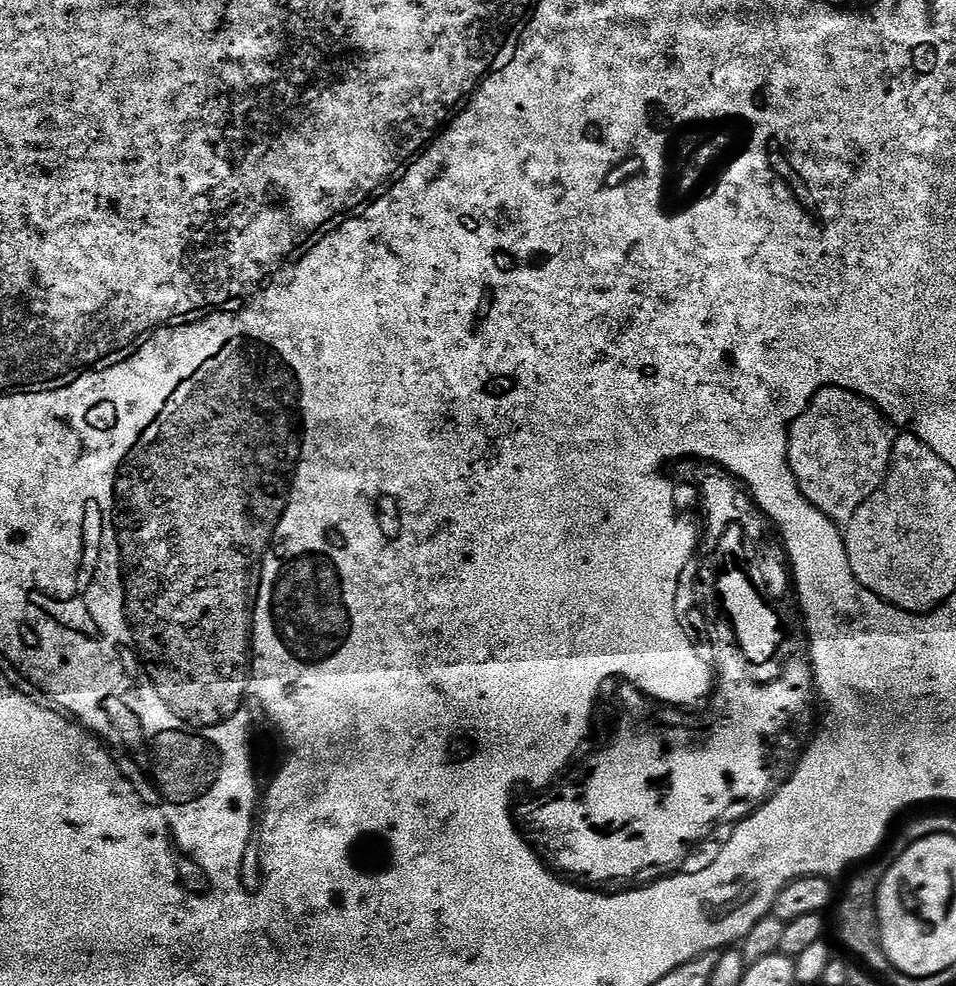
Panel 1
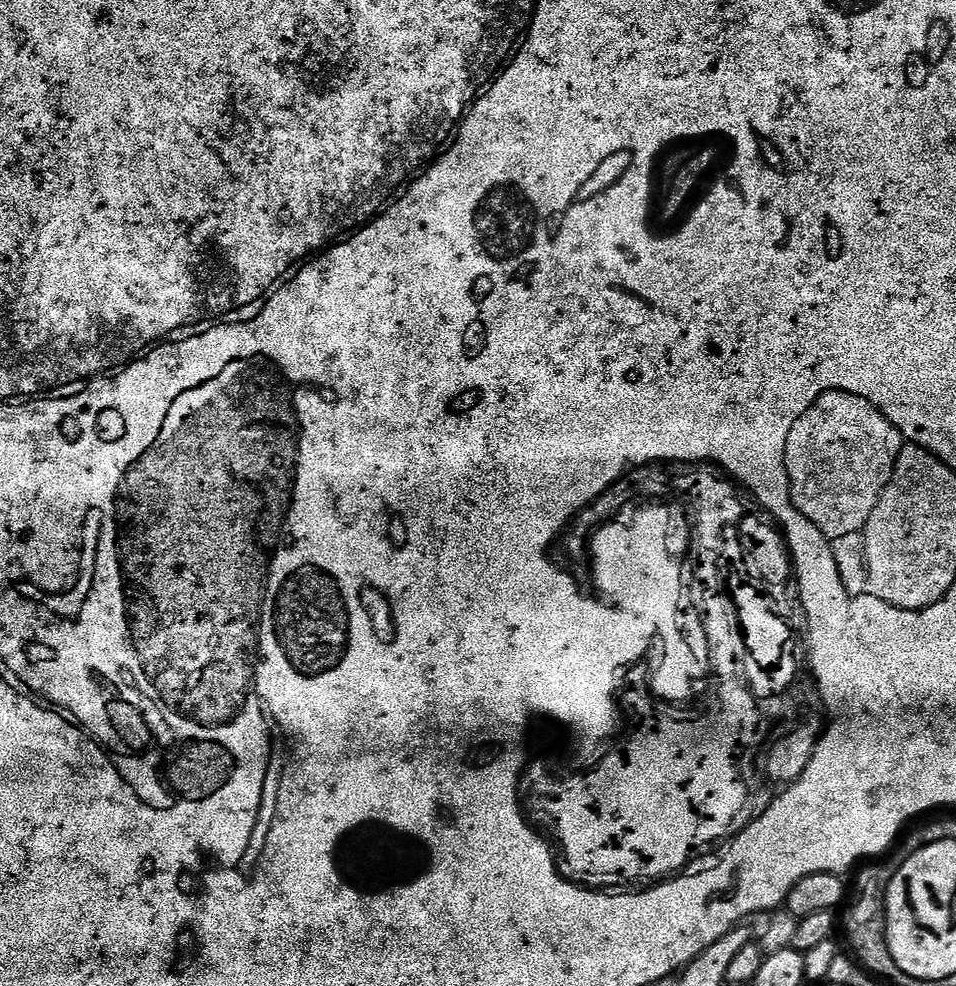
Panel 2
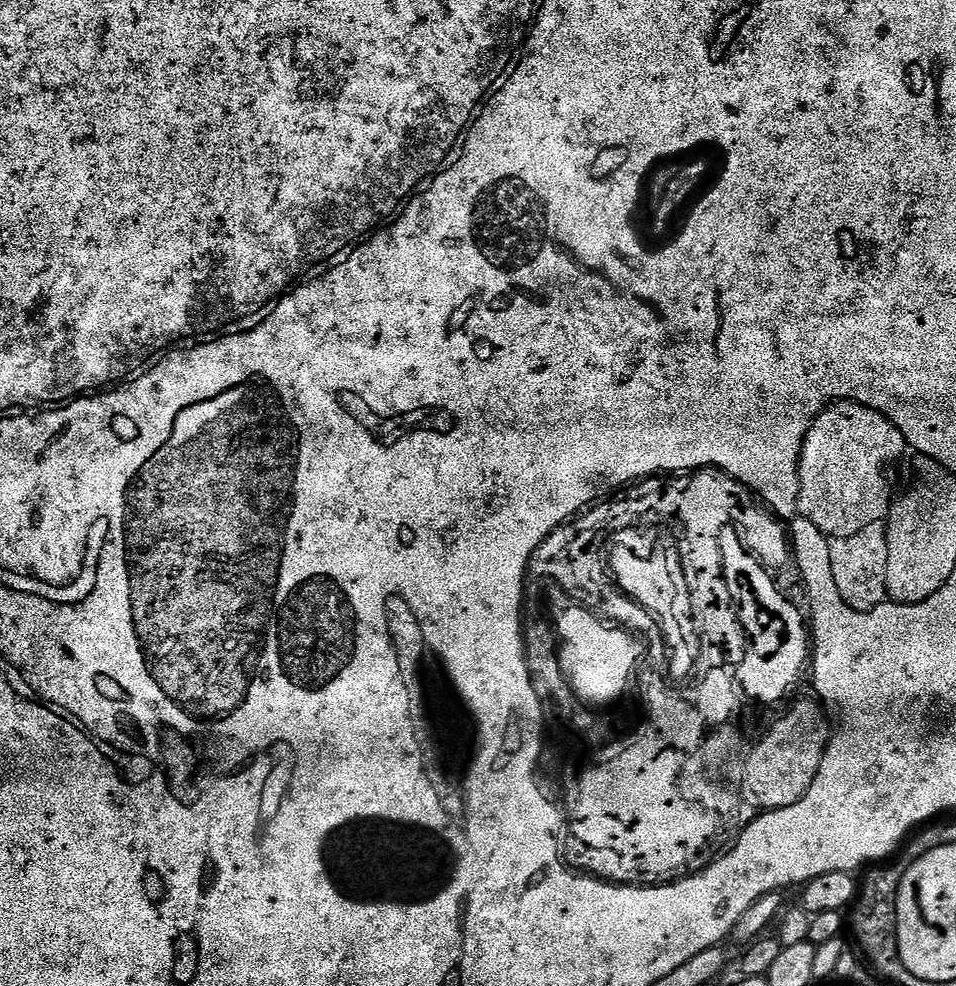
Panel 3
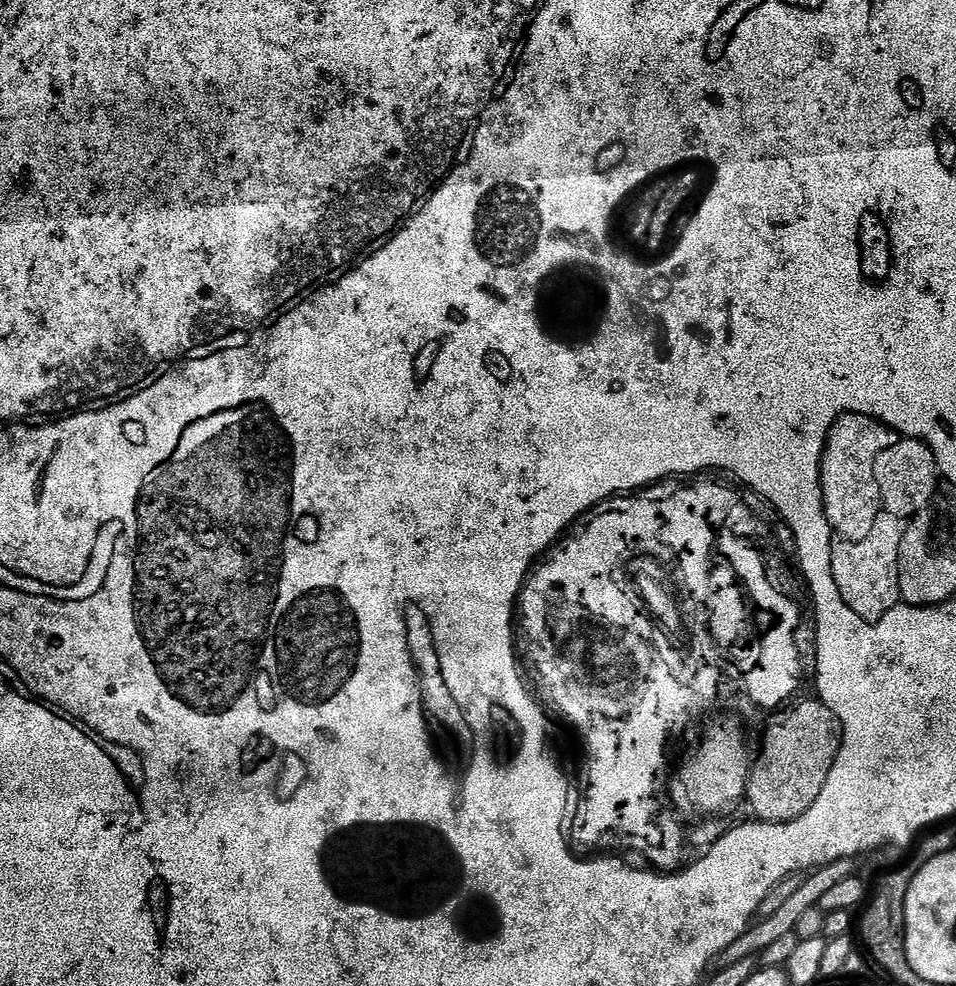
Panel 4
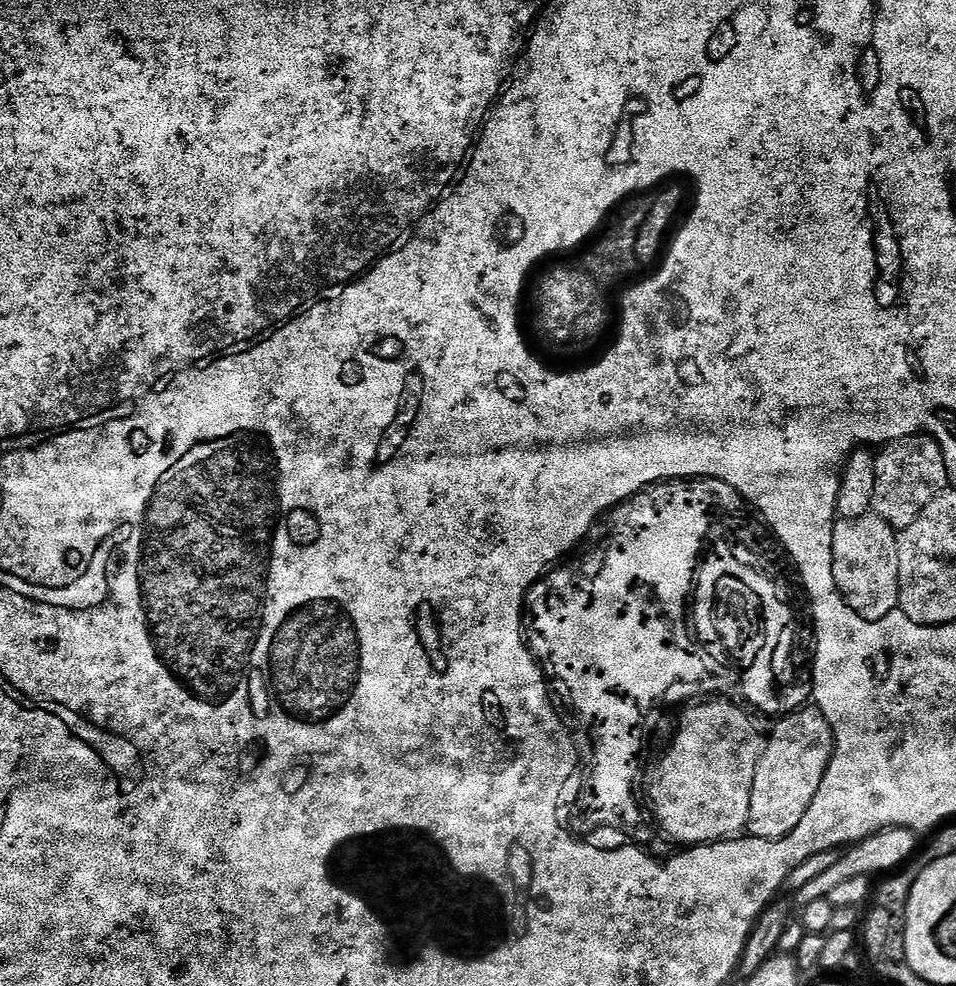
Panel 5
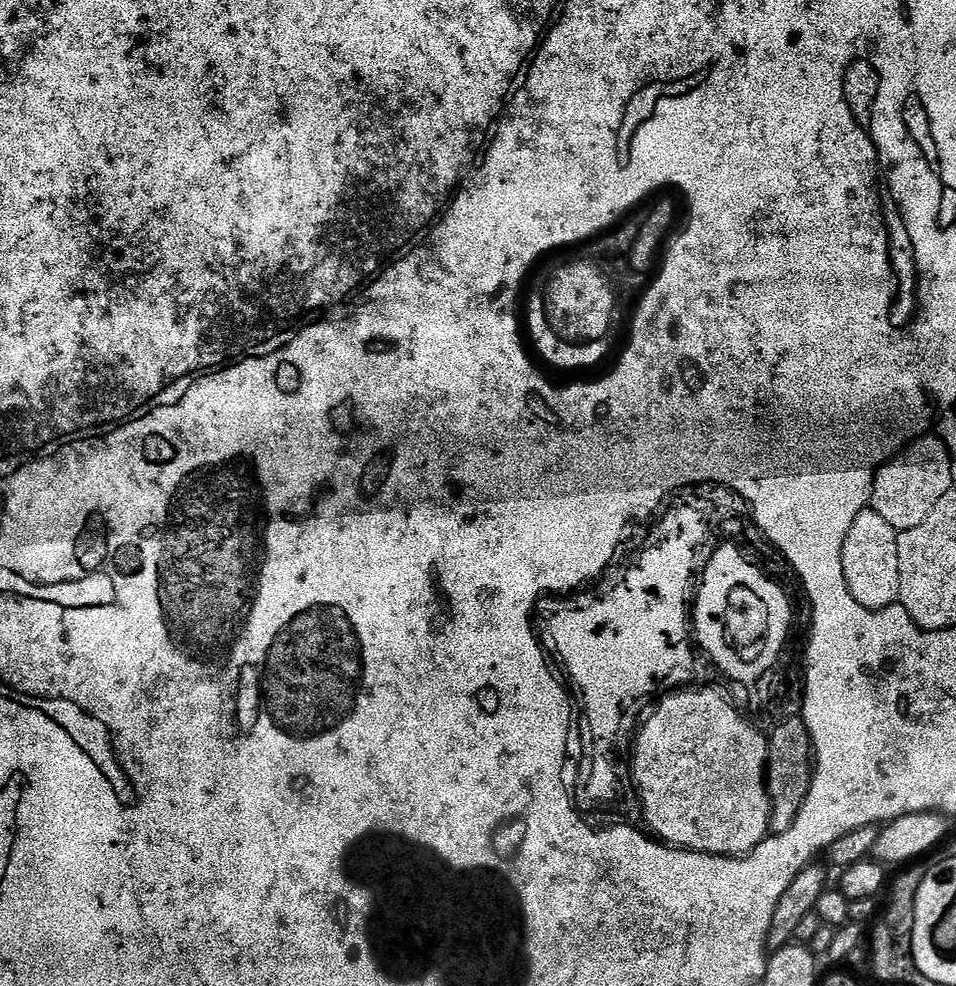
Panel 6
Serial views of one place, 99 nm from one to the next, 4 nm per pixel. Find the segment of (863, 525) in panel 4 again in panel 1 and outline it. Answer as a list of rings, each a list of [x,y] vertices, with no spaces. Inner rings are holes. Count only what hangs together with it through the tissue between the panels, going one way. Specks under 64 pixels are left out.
[[[819,388],[806,410],[788,429],[788,465],[800,487],[800,493],[822,514],[844,526],[854,518],[854,510],[872,497],[888,477],[897,429],[868,400],[845,388]]]

